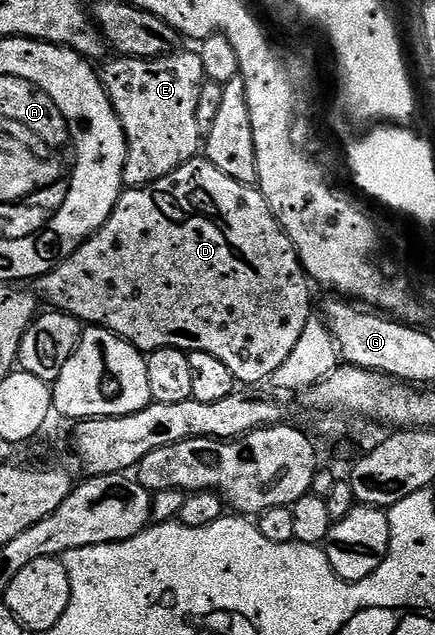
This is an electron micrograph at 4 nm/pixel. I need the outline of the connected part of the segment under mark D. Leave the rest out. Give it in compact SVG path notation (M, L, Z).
M203 155L193 157L182 167L154 183L125 188L104 226L97 229L87 241L81 241L79 247L64 262L51 269L45 277L39 278L38 285L41 289L39 292L42 297L44 292L44 297L52 304L49 306L53 310L68 313L85 326L108 329L141 351L182 349L188 353L214 355L214 359L222 359L222 363L230 367L230 375L234 375L237 382L244 384L245 381L248 385L256 385L259 381L267 382L274 371L278 371L278 367L286 363L290 351L294 351L298 338L302 336L302 327L306 327L309 317L314 313L313 286L308 274L304 272L300 252L296 250L284 228L276 222L276 216L270 211L259 188L256 185L238 183L238 179L230 179L230 175L218 171L218 167L214 167L214 163L210 163Z

